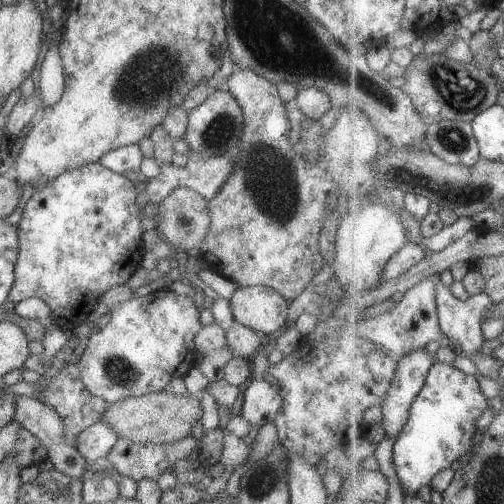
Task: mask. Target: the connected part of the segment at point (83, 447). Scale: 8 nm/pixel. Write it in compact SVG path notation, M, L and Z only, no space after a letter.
M99 421L86 428L76 438L75 448L78 448L78 452L84 456L88 463L93 464L95 461L105 461L110 450L119 439L120 436L116 434L114 426Z

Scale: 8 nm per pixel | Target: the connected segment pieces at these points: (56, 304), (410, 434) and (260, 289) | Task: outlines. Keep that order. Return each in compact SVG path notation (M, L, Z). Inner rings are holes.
M84 164L60 174L36 188L26 202L17 232L20 252L15 266L15 282L11 298L22 301L29 297L44 300L51 311L52 326L78 327L99 299L110 288L125 285L140 269L145 242L142 239L142 212L138 208L138 190L123 173L114 173L102 164Z
M439 361L432 368L428 383L413 406L408 426L400 438L396 440L396 444L391 447L391 453L388 453L390 463L397 471L396 474L401 480L406 495L418 495L424 486L432 486L434 478L440 472L451 469L454 462L460 460L464 454L475 453L477 447L474 446L474 436L479 431L477 423L482 414L485 414L490 408L486 391L482 390L482 384L477 377L478 375L471 376L458 370L452 364L443 364Z
M266 286L239 287L229 300L233 318L263 338L273 338L286 326L289 303Z

